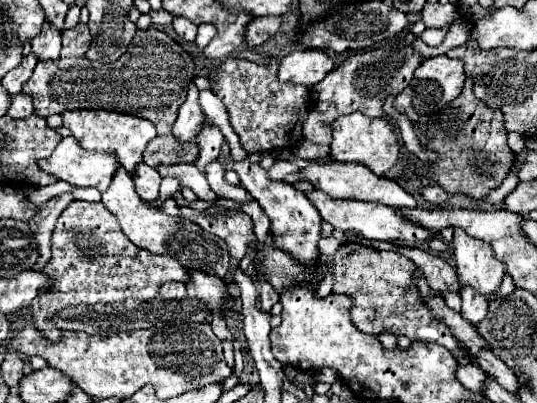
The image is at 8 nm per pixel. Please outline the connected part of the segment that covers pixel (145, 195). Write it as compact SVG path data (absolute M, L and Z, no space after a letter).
M145 162L137 164L135 168L135 188L137 188L137 194L141 196L141 200L145 202L153 202L159 198L159 186L161 186L161 174L147 166Z

